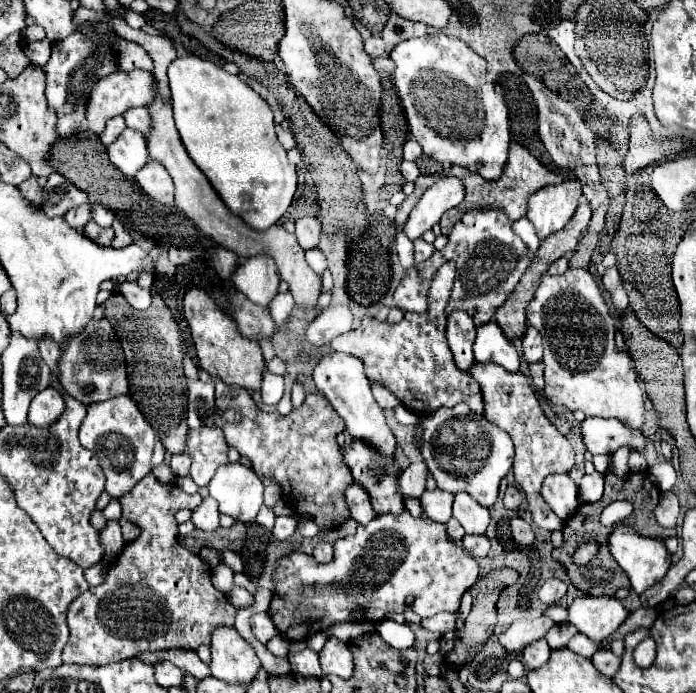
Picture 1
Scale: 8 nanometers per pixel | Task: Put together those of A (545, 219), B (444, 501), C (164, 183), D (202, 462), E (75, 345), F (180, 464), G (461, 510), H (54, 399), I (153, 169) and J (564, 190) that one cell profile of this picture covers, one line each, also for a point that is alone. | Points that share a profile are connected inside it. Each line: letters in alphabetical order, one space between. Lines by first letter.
A J
B
C I
D
E
F
G
H

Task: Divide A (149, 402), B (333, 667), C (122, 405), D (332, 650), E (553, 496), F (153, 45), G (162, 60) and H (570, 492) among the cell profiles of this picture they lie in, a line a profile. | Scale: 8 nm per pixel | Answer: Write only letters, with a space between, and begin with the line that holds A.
A
B D
C
E H
F G

